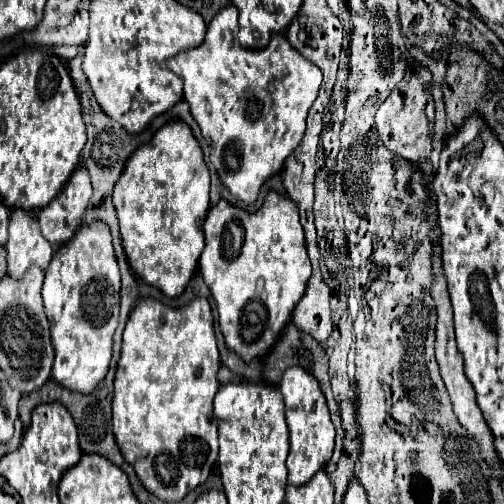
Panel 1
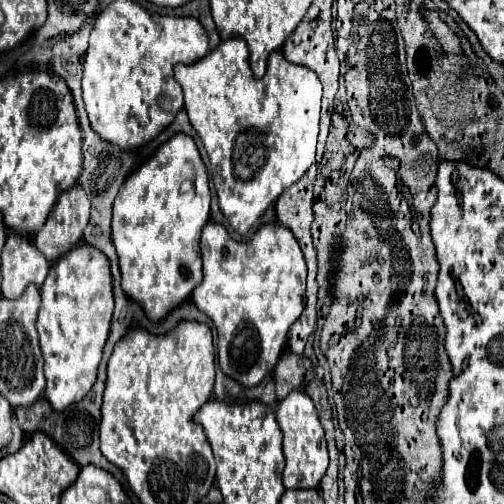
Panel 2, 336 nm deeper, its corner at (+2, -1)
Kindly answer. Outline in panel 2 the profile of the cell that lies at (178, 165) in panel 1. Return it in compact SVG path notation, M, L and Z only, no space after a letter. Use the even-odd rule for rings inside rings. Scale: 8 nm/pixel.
M178 133L168 139L122 185L112 215L112 241L120 257L122 289L144 307L152 321L164 319L202 281L200 231L208 219L208 175L190 135Z

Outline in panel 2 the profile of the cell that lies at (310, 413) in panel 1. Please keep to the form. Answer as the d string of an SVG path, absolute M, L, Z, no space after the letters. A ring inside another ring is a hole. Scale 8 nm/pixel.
M302 391L288 393L288 397L282 399L276 407L276 419L284 433L284 457L286 457L284 485L286 489L316 489L328 469L328 451L326 451L324 429L318 421L318 413L316 413L312 399Z

